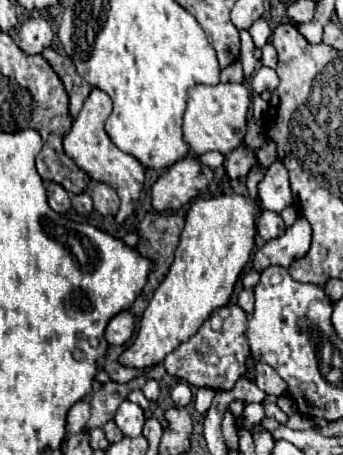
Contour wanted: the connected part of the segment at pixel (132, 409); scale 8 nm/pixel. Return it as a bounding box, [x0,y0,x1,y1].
[115,400,145,438]

